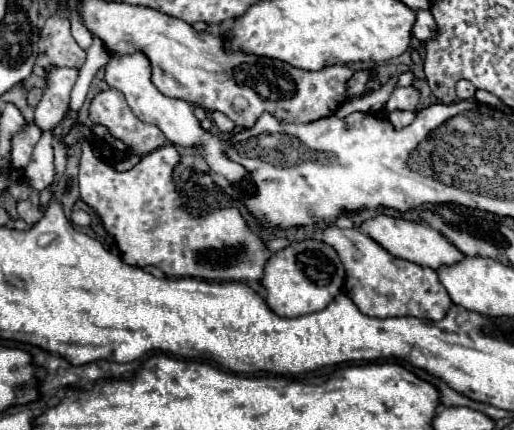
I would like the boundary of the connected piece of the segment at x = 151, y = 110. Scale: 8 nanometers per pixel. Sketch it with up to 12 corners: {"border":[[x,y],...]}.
{"border":[[144,54],[110,56],[106,82],[168,142],[200,146],[210,172],[242,186],[246,170],[200,128],[192,106],[150,82]]}

